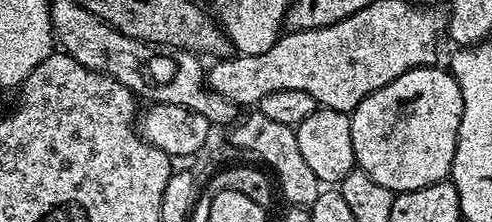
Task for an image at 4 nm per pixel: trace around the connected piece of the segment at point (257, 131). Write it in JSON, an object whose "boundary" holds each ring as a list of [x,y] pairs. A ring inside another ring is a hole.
{"boundary":[[[250,111],[229,130],[230,141],[238,149],[247,149],[259,157],[257,160],[276,178],[280,197],[286,205],[309,206],[316,203],[316,195],[320,195],[324,182],[316,179],[316,174],[308,168],[304,155],[300,155],[300,143],[296,143],[294,129],[284,123],[272,123],[263,113]]]}

